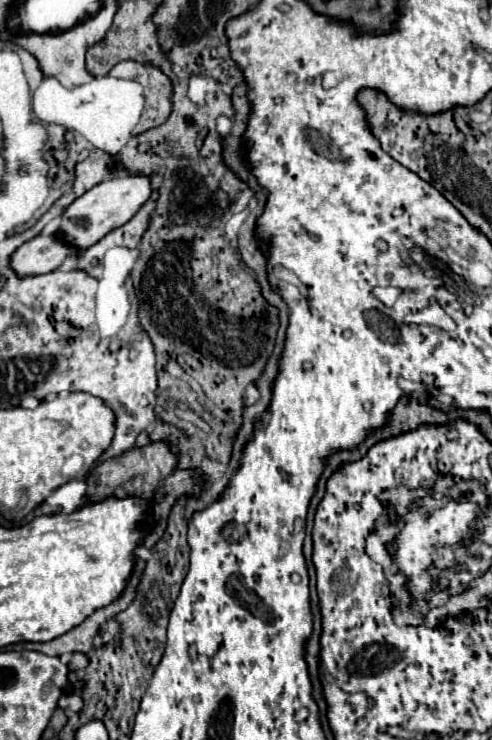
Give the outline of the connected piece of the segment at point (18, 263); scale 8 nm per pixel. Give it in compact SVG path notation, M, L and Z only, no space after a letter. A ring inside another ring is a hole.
M37 235L13 253L11 267L19 275L43 275L59 269L65 259L77 255L79 249L61 239L59 235Z

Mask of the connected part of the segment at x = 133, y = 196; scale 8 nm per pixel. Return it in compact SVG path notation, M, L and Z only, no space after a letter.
M121 173L101 181L99 185L89 189L85 195L77 197L69 205L69 209L65 209L61 217L61 227L57 233L67 233L67 237L71 237L75 245L79 245L79 249L91 247L95 241L99 241L99 237L105 237L111 229L125 225L143 207L143 203L153 193L151 181L153 181L151 175L129 175L129 173Z

